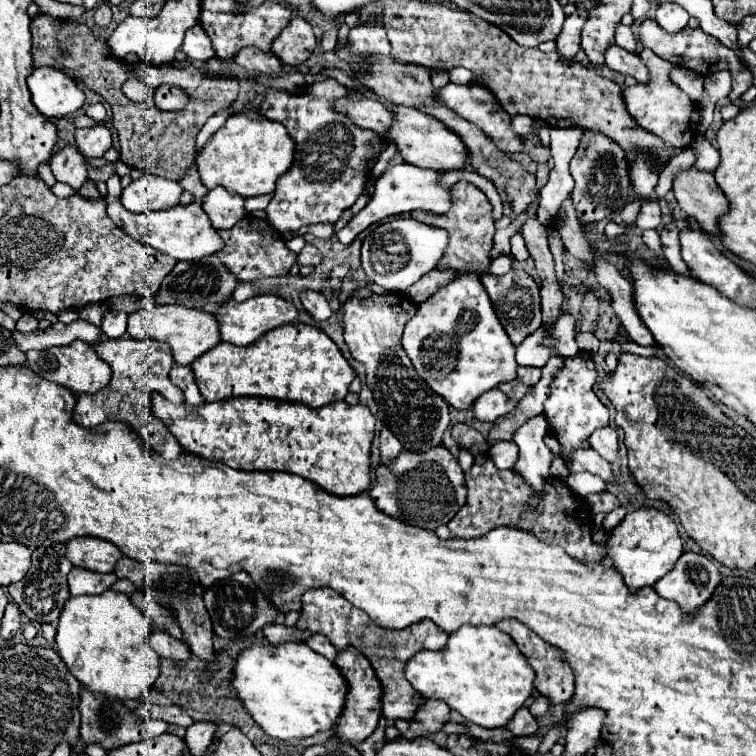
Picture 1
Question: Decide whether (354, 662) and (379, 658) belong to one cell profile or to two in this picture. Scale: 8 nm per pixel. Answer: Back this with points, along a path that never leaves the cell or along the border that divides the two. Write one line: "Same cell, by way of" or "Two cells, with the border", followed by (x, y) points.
Two cells, with the border (339, 652), (348, 647), (358, 649), (370, 661), (370, 665), (377, 673), (376, 677), (378, 677), (378, 681), (380, 681), (382, 686)

